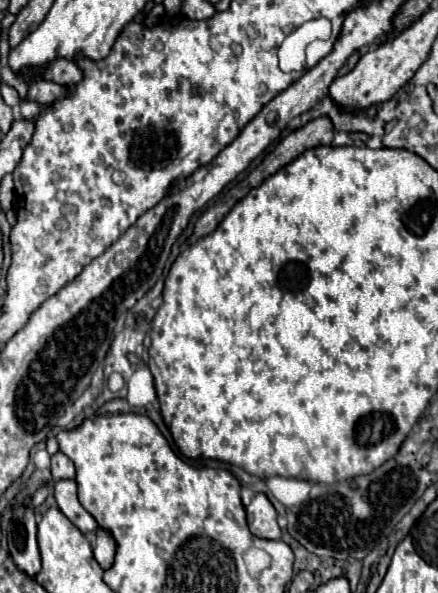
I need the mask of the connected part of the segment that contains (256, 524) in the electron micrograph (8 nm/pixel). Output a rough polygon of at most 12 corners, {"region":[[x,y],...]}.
{"region":[[266,494],[246,508],[250,532],[280,540],[276,510]]}

